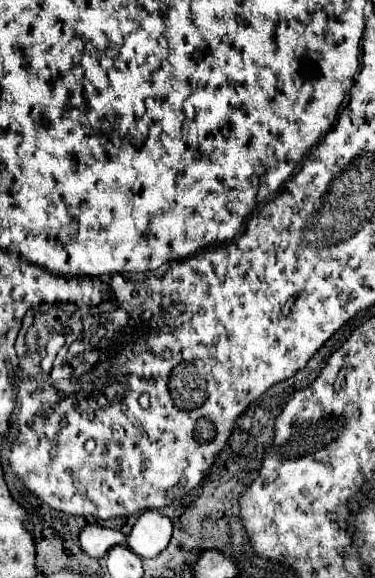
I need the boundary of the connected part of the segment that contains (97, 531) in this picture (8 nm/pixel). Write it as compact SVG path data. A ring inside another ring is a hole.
M87 525L81 535L81 549L89 555L89 557L103 557L113 545L123 545L125 543L125 535L113 529L105 529L99 525Z

